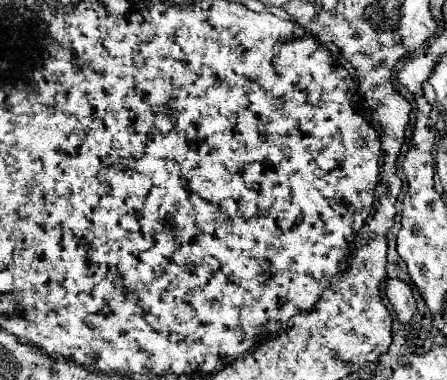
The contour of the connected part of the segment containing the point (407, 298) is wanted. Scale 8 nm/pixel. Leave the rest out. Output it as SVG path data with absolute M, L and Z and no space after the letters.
M386 278L386 296L392 302L392 308L400 320L400 324L408 326L416 312L416 300L412 296L410 286L398 278Z

